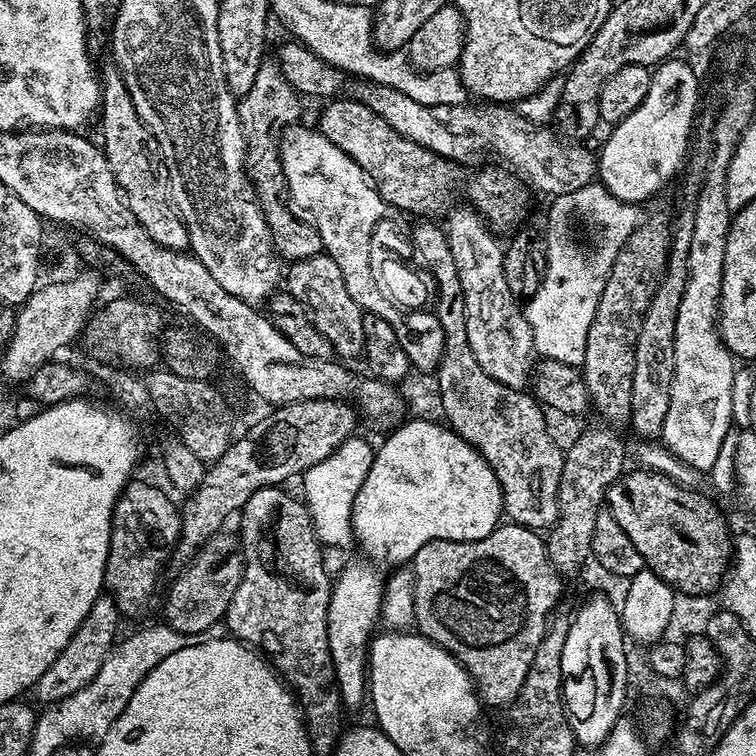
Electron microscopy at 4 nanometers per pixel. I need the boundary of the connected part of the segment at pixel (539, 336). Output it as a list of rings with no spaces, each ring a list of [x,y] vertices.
[[[545,274],[538,290],[522,308],[532,327],[533,349],[545,360],[566,362],[580,368],[586,358],[586,338],[602,290],[596,280],[549,280]]]

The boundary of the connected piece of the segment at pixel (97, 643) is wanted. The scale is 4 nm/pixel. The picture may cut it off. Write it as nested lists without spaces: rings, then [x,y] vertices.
[[[101,594],[94,602],[94,606],[90,606],[90,614],[86,614],[86,618],[82,618],[82,626],[74,634],[74,638],[70,638],[70,642],[66,642],[62,654],[58,654],[58,658],[54,658],[54,662],[50,662],[50,670],[46,670],[46,674],[42,674],[42,678],[34,686],[34,692],[45,696],[45,701],[55,702],[64,696],[74,694],[82,686],[90,683],[94,674],[98,674],[108,652],[117,643],[116,631],[119,630],[120,623],[122,623],[122,617],[116,608],[115,600],[107,594]]]

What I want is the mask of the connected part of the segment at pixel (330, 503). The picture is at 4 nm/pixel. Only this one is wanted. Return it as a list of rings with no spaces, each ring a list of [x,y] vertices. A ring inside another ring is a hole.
[[[353,434],[346,442],[342,442],[342,446],[338,446],[338,450],[334,450],[334,454],[330,454],[330,458],[322,458],[318,466],[310,466],[302,473],[302,481],[304,480],[302,499],[308,506],[312,530],[323,547],[342,548],[353,543],[353,500],[358,490],[362,490],[362,482],[366,482],[366,474],[372,465],[373,455],[373,445],[368,445],[360,434]]]

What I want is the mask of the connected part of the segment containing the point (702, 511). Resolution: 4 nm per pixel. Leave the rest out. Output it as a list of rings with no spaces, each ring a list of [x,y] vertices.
[[[631,470],[625,471],[621,475],[619,480],[608,487],[608,495],[606,497],[606,510],[614,518],[614,522],[618,522],[618,526],[622,526],[622,530],[626,530],[626,535],[630,537],[630,542],[634,542],[635,548],[638,550],[638,554],[642,554],[644,559],[645,569],[654,574],[658,574],[658,578],[662,578],[668,584],[674,586],[677,593],[684,593],[686,595],[705,595],[712,594],[719,589],[729,567],[730,557],[732,554],[732,545],[734,543],[733,537],[728,537],[728,524],[720,517],[719,512],[715,506],[707,500],[706,497],[702,496],[696,488],[685,488],[683,484],[678,484],[670,479],[668,476],[663,476],[657,472],[650,472],[647,470]]]

